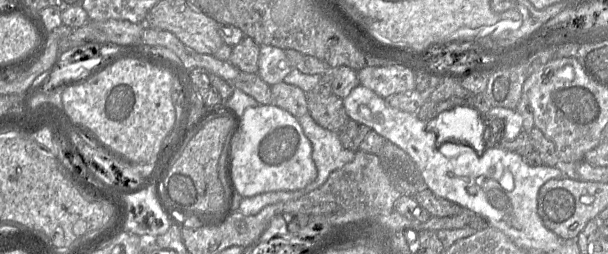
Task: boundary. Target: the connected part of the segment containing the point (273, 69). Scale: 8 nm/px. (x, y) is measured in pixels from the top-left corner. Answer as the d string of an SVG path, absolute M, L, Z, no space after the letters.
M267 45L259 46L259 77L269 86L283 81L292 71L292 65L286 57L284 50Z

